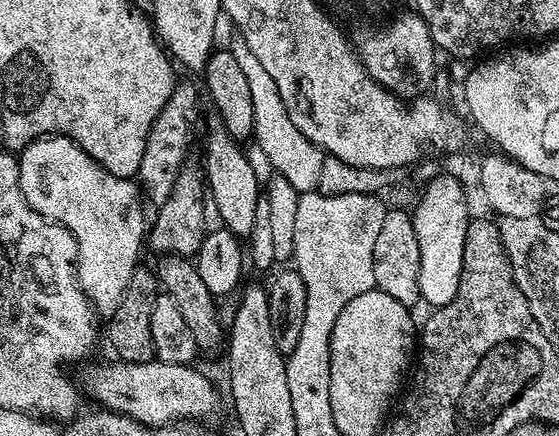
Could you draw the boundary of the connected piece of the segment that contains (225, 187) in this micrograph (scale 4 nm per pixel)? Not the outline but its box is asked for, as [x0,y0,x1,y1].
[202,104,261,238]

